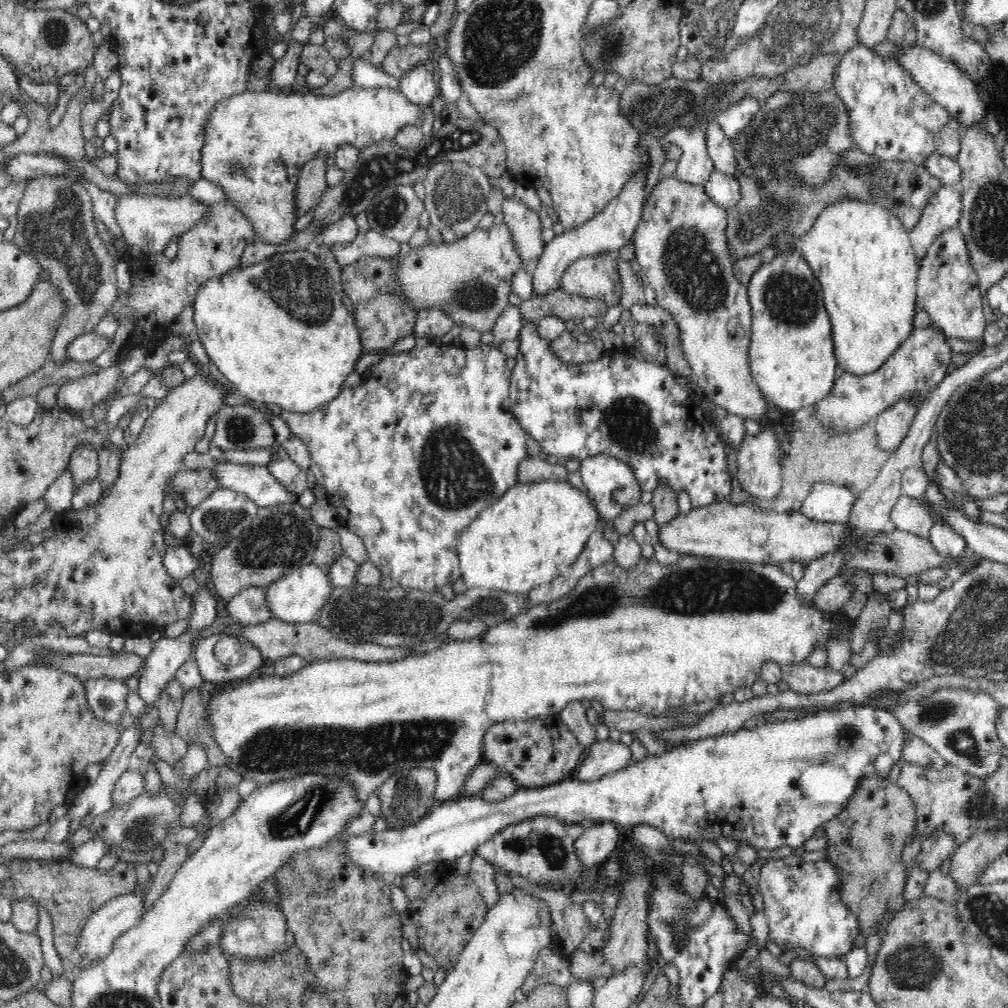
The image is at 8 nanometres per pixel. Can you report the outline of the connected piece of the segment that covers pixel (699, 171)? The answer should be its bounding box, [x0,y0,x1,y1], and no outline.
[661,127,715,185]

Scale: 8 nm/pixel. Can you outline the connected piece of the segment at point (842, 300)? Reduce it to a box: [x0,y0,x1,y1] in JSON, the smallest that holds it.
[799,198,917,373]

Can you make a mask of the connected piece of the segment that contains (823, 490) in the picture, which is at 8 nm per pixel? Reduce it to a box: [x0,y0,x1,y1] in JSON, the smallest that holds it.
[800,481,856,522]

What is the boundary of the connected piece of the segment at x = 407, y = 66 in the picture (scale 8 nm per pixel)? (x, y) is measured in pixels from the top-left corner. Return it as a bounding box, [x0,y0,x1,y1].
[381,42,433,79]

